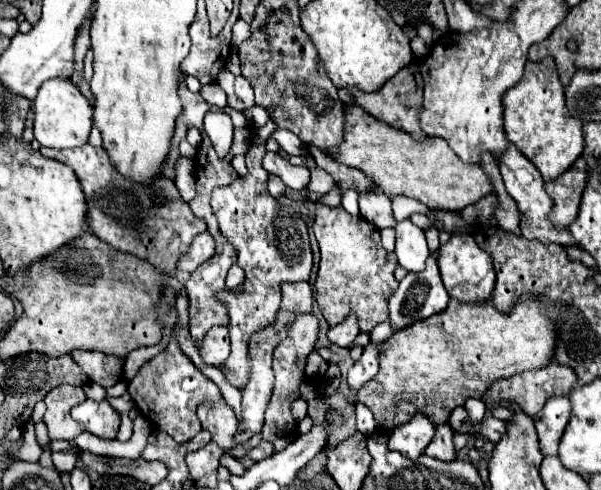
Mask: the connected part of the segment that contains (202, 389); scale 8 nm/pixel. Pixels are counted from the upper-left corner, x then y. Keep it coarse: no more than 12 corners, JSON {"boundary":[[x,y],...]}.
{"boundary":[[177,338],[127,390],[139,412],[179,444],[203,430],[197,406],[221,390]]}

